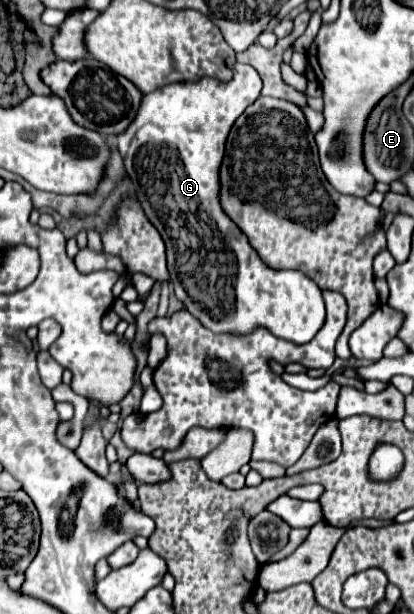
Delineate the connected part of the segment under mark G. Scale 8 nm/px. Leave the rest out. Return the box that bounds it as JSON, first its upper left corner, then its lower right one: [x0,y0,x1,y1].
[118,64,326,344]

